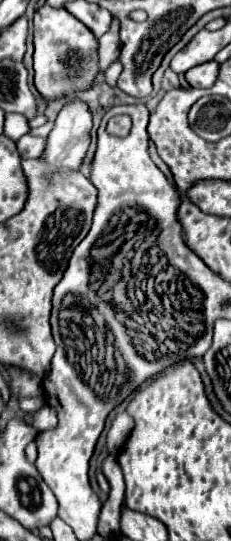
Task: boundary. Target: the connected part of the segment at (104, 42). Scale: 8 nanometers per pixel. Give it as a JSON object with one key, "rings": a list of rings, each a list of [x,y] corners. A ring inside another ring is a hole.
{"rings":[[[112,20],[110,30],[100,38],[100,68],[102,72],[108,68],[110,62],[118,58],[118,20]]]}

